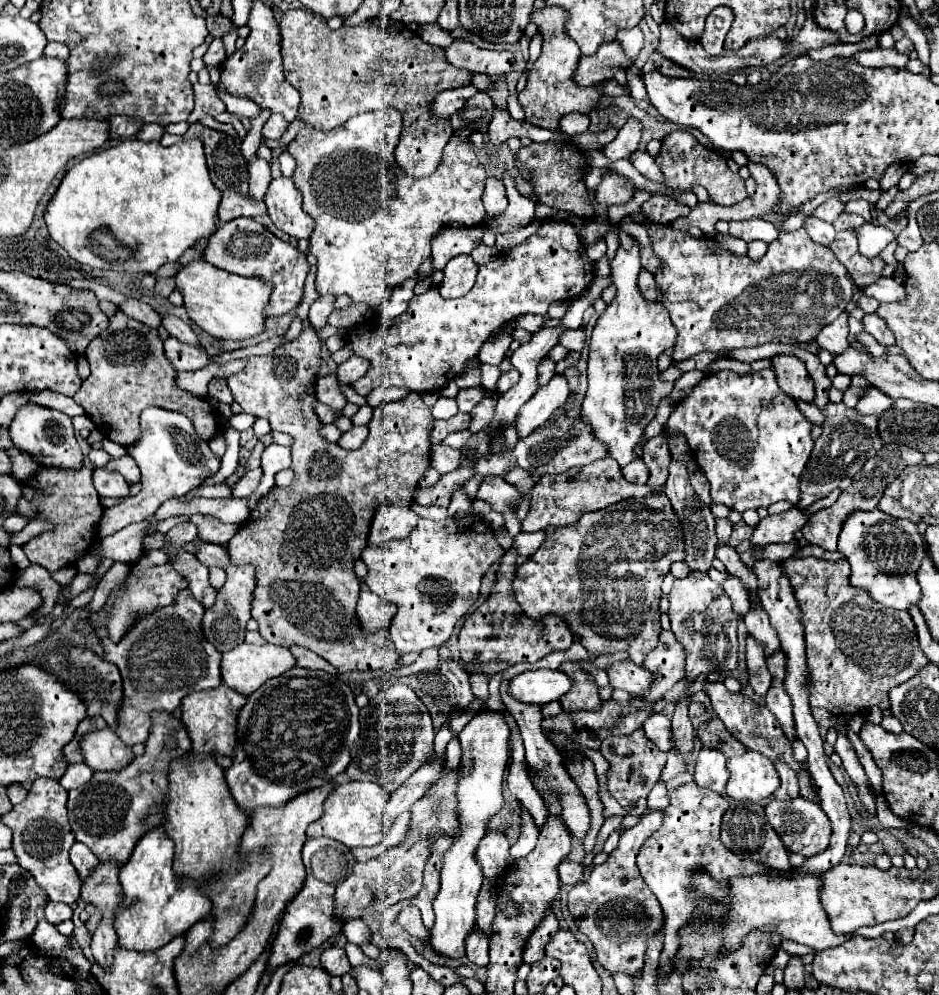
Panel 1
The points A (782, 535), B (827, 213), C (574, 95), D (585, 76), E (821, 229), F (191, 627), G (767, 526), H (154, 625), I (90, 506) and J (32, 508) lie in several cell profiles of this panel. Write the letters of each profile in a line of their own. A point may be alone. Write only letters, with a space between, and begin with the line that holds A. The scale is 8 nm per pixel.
A G
B
C
D
E
F H
I J

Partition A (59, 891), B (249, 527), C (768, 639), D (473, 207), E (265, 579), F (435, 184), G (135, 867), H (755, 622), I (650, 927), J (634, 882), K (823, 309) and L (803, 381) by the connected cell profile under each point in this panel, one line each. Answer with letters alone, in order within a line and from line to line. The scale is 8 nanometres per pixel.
A
B E
C H
D F
G
I J
K
L

